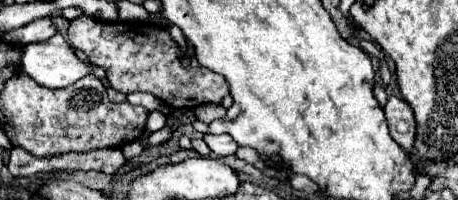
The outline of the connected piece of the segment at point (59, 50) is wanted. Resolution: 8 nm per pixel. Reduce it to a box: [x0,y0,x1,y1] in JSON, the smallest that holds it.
[20,32,106,88]

